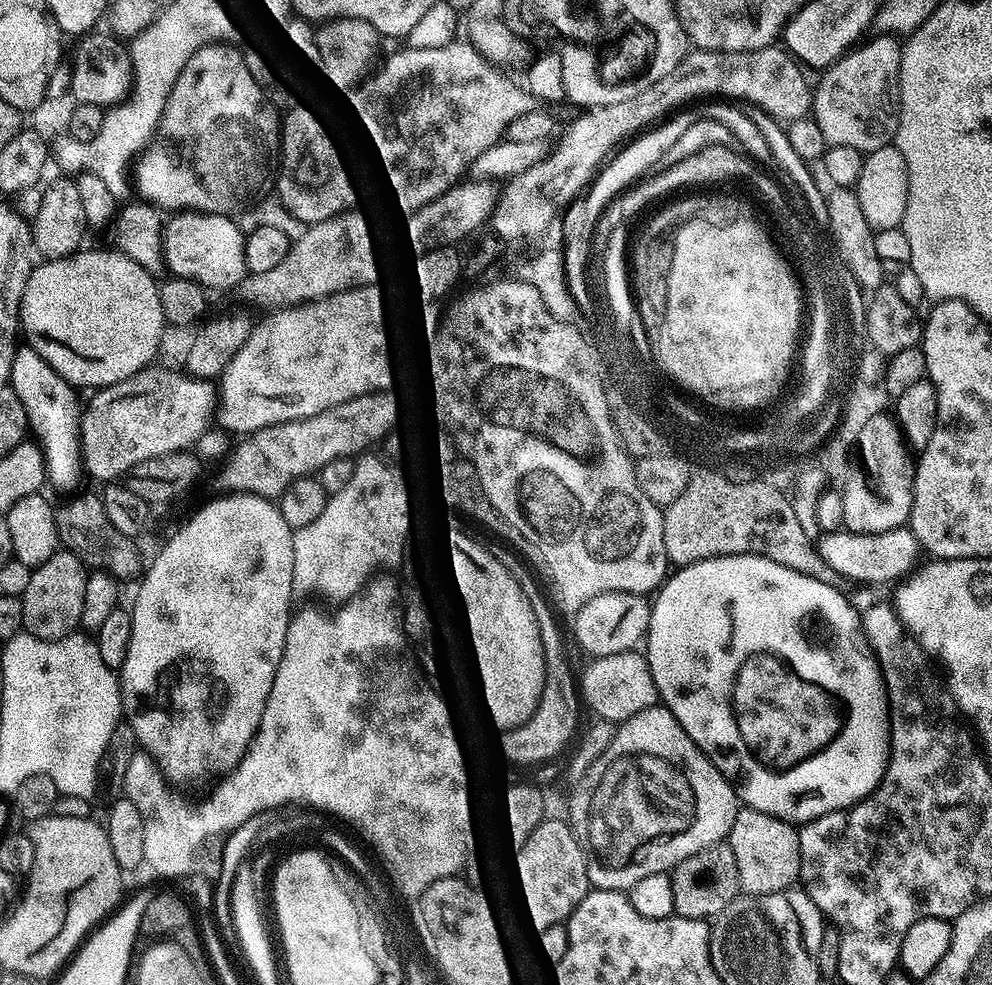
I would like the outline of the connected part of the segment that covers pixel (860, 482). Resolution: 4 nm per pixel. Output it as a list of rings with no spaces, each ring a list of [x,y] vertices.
[[[883,414],[864,421],[858,437],[860,449],[858,455],[867,461],[868,473],[855,481],[856,488],[844,488],[845,516],[843,527],[850,532],[878,534],[907,525],[912,509],[914,494],[914,462],[908,458],[906,441],[899,424],[891,415]]]

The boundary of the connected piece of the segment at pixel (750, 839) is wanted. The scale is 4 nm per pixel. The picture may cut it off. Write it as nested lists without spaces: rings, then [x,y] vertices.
[[[744,806],[736,813],[726,843],[734,850],[734,858],[738,858],[740,886],[745,893],[761,896],[785,892],[799,881],[800,833],[793,821]]]

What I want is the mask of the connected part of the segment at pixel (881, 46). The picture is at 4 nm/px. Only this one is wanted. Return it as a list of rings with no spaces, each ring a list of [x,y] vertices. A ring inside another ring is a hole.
[[[876,34],[869,44],[861,43],[844,53],[814,88],[814,119],[822,126],[829,145],[850,146],[865,154],[893,143],[900,126],[900,54],[902,44],[895,35]]]

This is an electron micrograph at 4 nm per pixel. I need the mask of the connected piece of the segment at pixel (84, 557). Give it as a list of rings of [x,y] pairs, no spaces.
[[[84,492],[64,505],[57,507],[54,512],[57,541],[63,551],[73,552],[89,569],[107,572],[113,578],[133,574],[136,558],[136,548],[127,536],[119,536],[106,518],[104,500],[92,492]]]

